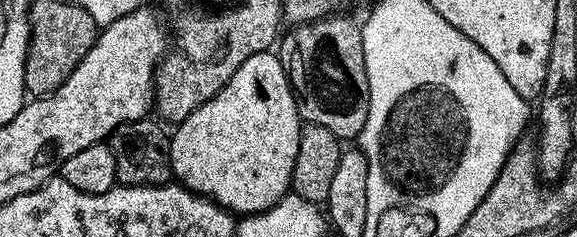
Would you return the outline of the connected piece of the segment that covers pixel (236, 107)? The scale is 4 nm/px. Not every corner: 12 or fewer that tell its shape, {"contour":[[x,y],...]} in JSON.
{"contour":[[250,56],[175,127],[170,170],[236,216],[292,184],[284,63]]}

